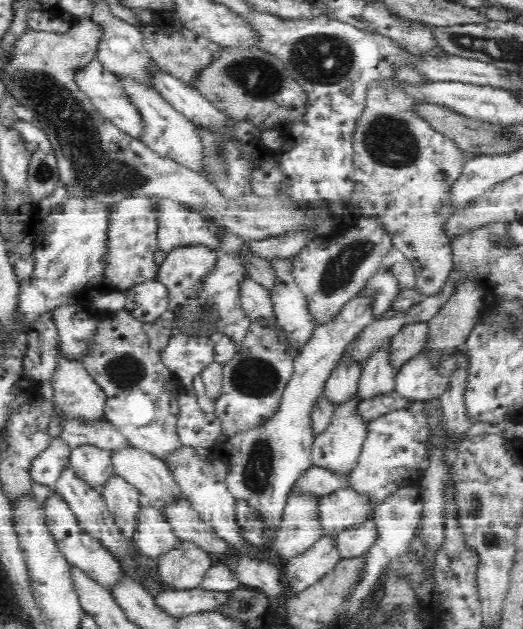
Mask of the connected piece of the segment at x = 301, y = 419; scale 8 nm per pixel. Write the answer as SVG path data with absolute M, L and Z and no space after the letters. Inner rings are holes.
M354 297L346 302L330 320L316 327L308 346L294 356L292 378L283 392L279 412L271 422L259 429L223 438L224 444L220 448L226 448L228 452L224 454L228 460L226 483L233 498L246 502L257 514L262 527L261 552L272 554L273 542L278 538L291 489L298 478L313 466L310 450L315 437L310 433L310 406L322 392L322 388L325 388L340 354L344 352L344 346L374 318L376 317L370 313L370 307L362 297Z

